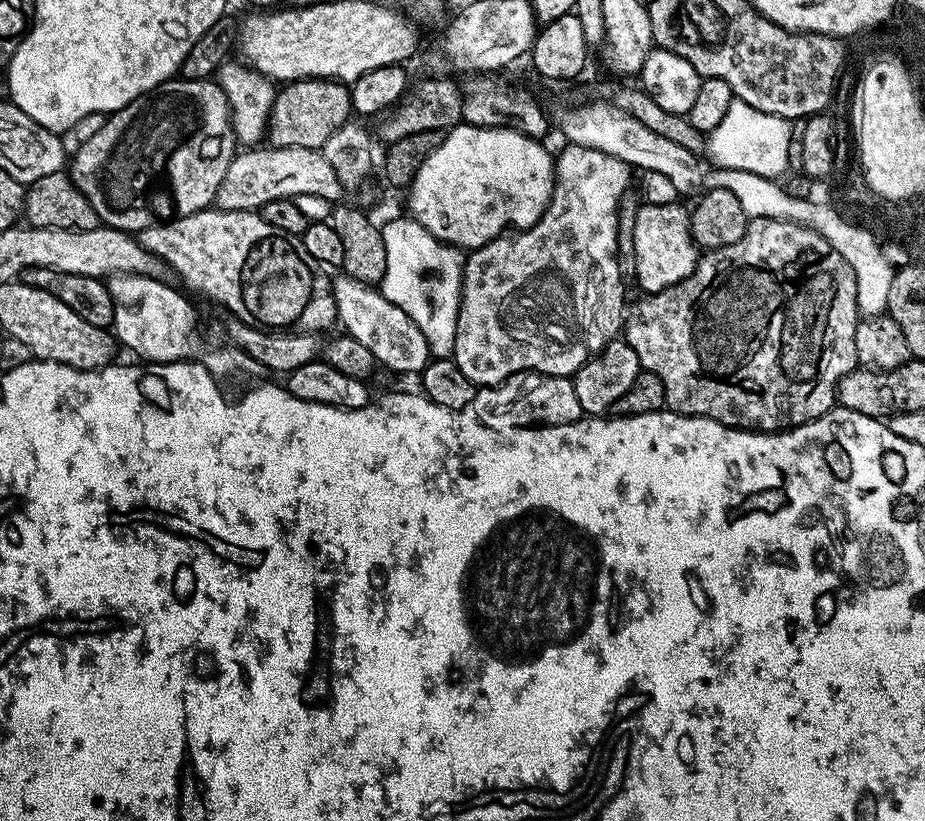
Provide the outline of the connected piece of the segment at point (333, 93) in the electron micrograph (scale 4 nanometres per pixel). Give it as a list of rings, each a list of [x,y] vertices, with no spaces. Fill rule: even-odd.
[[[294,80],[276,93],[276,102],[268,119],[266,140],[274,148],[323,149],[326,138],[353,115],[349,85],[334,80]]]

